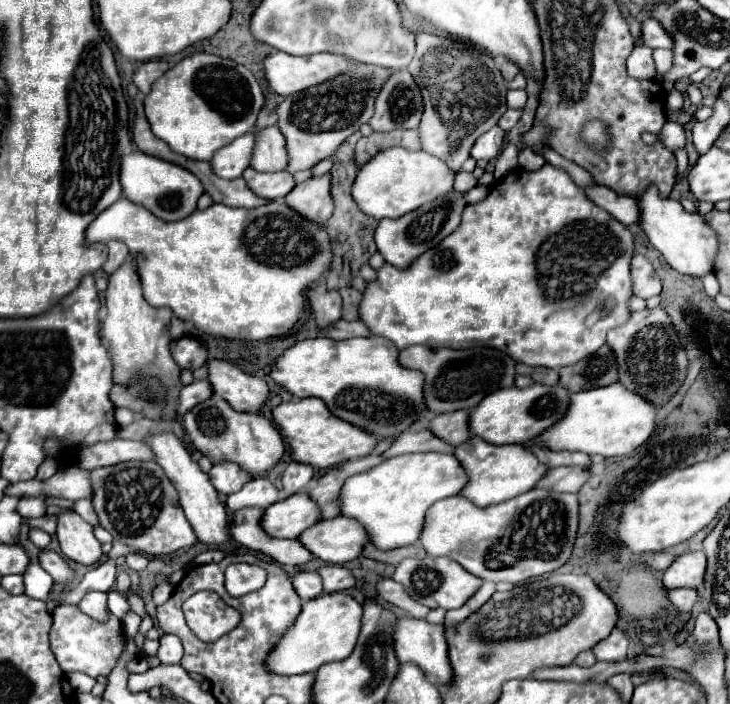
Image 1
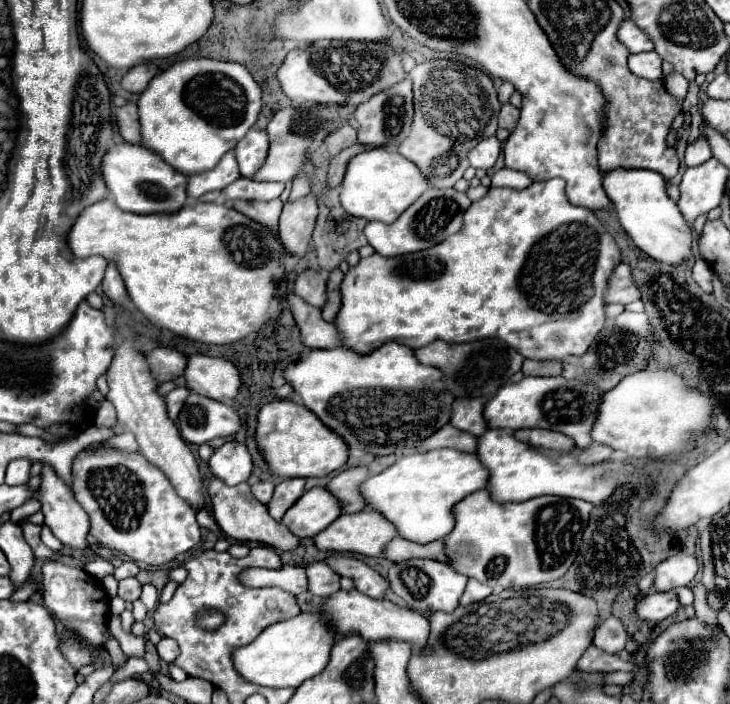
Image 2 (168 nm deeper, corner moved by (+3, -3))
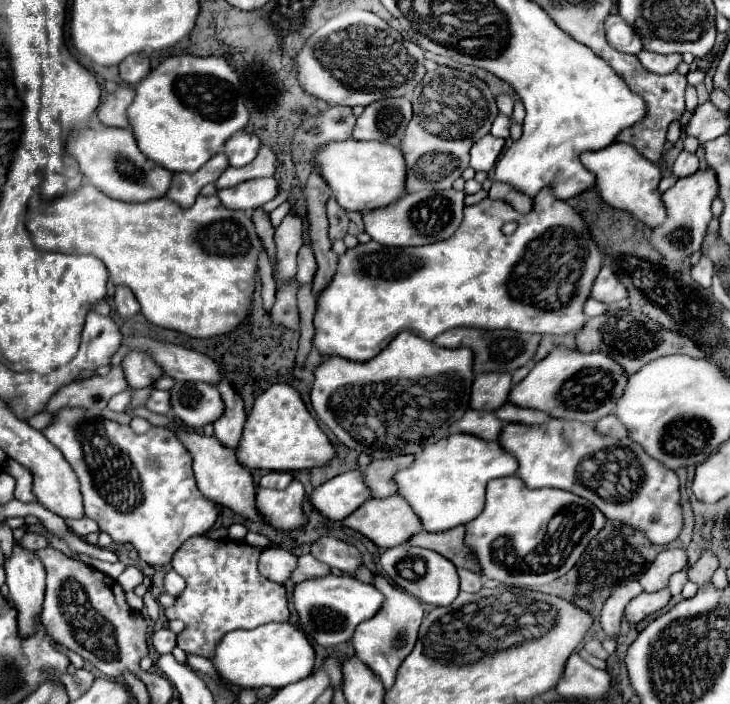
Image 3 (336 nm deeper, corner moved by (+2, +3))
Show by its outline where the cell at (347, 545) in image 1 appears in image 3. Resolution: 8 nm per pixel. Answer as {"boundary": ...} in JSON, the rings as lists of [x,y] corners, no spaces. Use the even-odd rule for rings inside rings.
{"boundary":[[[391,495],[387,499],[367,499],[351,513],[351,517],[343,519],[343,525],[359,531],[383,549],[401,545],[407,537],[411,537],[411,533],[421,529],[411,505],[407,505],[399,495]]]}

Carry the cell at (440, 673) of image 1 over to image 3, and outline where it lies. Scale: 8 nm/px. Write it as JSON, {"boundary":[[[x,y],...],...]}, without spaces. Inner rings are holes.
{"boundary":[[[327,575],[315,581],[303,581],[293,591],[293,603],[301,617],[299,627],[305,629],[309,639],[323,647],[335,647],[353,637],[359,623],[375,617],[383,607],[383,595],[375,585],[361,583],[349,575]]]}

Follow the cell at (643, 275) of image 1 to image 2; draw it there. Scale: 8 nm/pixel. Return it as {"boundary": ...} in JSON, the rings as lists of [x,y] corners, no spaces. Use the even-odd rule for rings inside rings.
{"boundary":[[[620,263],[610,275],[610,281],[608,281],[608,287],[604,293],[604,301],[628,305],[638,299],[640,299],[640,291],[632,281],[632,271],[626,263]]]}

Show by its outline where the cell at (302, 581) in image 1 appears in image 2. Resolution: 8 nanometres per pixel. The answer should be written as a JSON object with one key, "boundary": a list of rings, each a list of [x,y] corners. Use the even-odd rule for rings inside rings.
{"boundary":[[[284,565],[280,569],[246,569],[240,581],[248,587],[280,587],[292,595],[308,591],[306,571],[300,565]]]}

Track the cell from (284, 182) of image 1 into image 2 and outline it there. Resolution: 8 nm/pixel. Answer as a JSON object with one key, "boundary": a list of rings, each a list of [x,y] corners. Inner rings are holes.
{"boundary":[[[238,179],[230,183],[226,189],[222,189],[222,197],[226,203],[244,199],[244,201],[272,201],[278,199],[284,191],[282,183],[258,183],[250,179]]]}

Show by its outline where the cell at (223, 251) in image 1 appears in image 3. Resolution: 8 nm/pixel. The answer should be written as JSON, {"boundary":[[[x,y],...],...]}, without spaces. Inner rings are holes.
{"boundary":[[[83,185],[71,195],[53,201],[41,201],[37,195],[29,201],[27,229],[33,233],[35,247],[59,253],[91,253],[109,269],[115,285],[127,285],[141,305],[141,313],[153,325],[173,329],[189,337],[217,337],[241,327],[251,315],[255,273],[263,251],[255,225],[245,211],[227,209],[217,195],[203,197],[183,209],[169,197],[131,205],[107,197],[93,185]]]}

